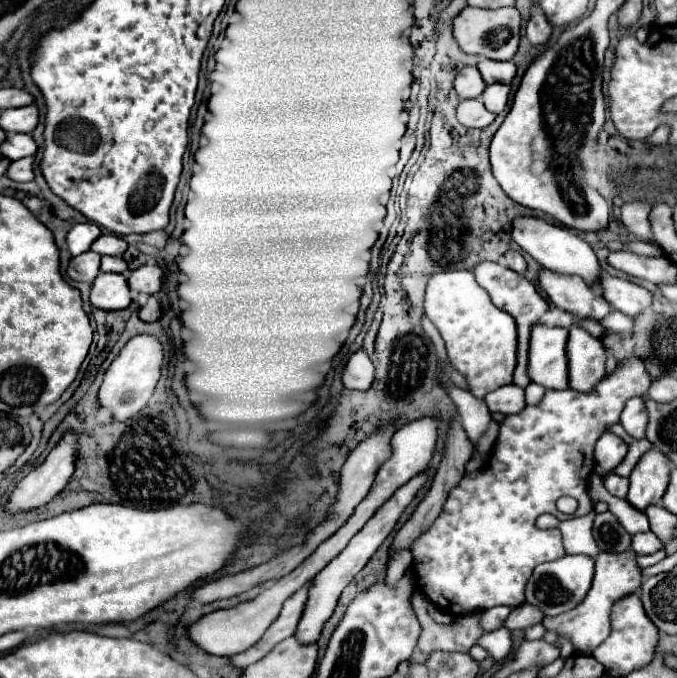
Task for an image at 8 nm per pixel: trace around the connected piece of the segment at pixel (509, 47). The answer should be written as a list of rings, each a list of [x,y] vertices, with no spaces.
[[[466,7],[454,19],[454,39],[458,41],[458,45],[464,53],[482,55],[482,57],[494,59],[494,61],[508,61],[518,51],[520,13],[516,7],[504,7],[504,9],[496,9],[496,11]]]

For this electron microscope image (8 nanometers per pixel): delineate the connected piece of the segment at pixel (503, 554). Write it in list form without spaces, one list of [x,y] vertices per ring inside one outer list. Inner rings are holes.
[[[632,351],[624,359],[624,365],[618,363],[616,369],[602,377],[590,393],[580,393],[576,389],[550,389],[544,393],[540,403],[526,405],[520,413],[504,415],[504,421],[500,421],[498,439],[492,447],[494,457],[482,469],[464,473],[460,485],[456,485],[452,493],[448,493],[448,501],[444,503],[440,517],[432,523],[432,529],[428,529],[428,533],[422,533],[412,543],[412,569],[424,595],[454,617],[484,611],[496,605],[522,605],[524,585],[528,583],[532,569],[540,563],[554,561],[564,555],[560,529],[538,529],[534,525],[538,515],[550,513],[558,519],[570,519],[588,515],[592,511],[586,491],[590,471],[594,469],[594,445],[610,425],[618,423],[624,401],[636,395],[646,395],[650,381],[652,377],[648,377],[648,371],[644,371],[642,357]],[[562,495],[570,495],[578,501],[576,513],[564,515],[556,509],[556,499],[560,499]]]

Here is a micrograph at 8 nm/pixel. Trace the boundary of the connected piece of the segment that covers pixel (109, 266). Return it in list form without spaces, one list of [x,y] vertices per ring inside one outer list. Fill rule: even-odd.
[[[102,257],[102,267],[104,273],[120,273],[126,275],[128,273],[128,265],[122,257]]]

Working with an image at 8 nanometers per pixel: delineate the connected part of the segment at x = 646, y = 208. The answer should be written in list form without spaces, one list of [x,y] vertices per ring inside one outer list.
[[[630,201],[630,203],[624,203],[620,207],[620,219],[624,223],[624,227],[636,235],[636,239],[640,241],[648,241],[648,243],[654,243],[652,239],[652,233],[650,233],[650,223],[648,223],[648,213],[650,213],[650,205],[646,201]]]

